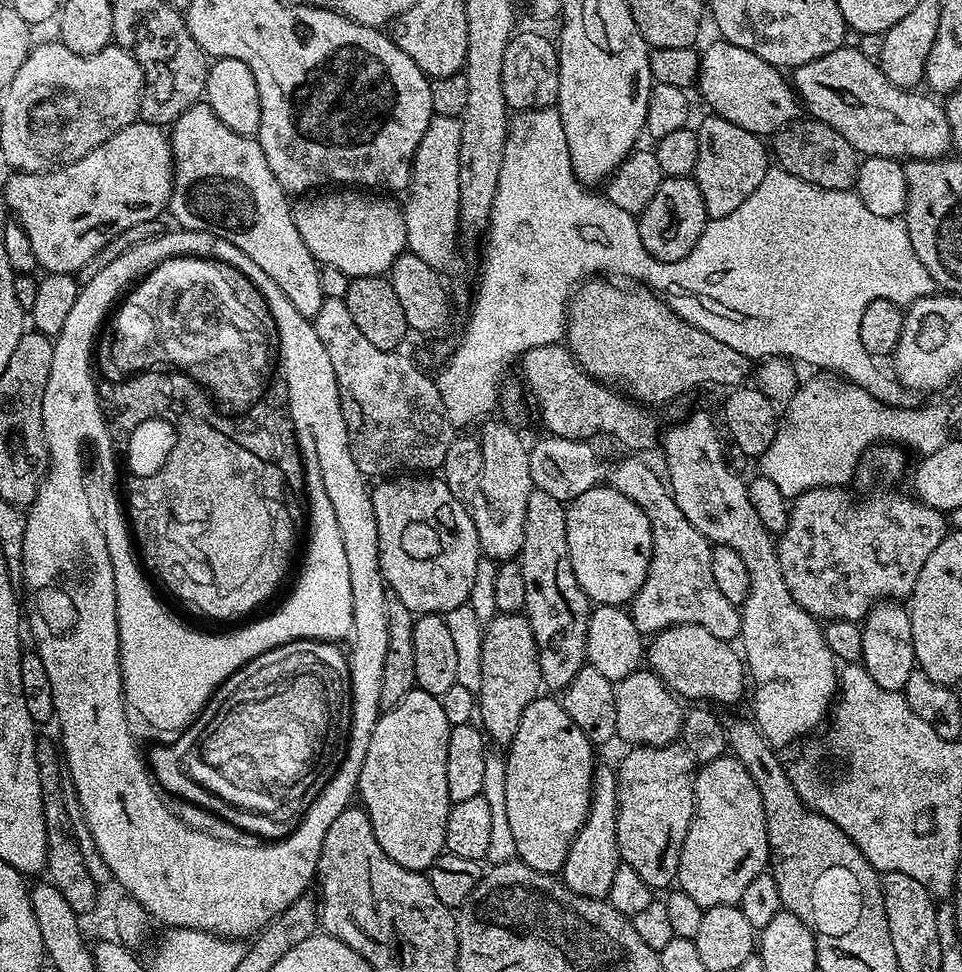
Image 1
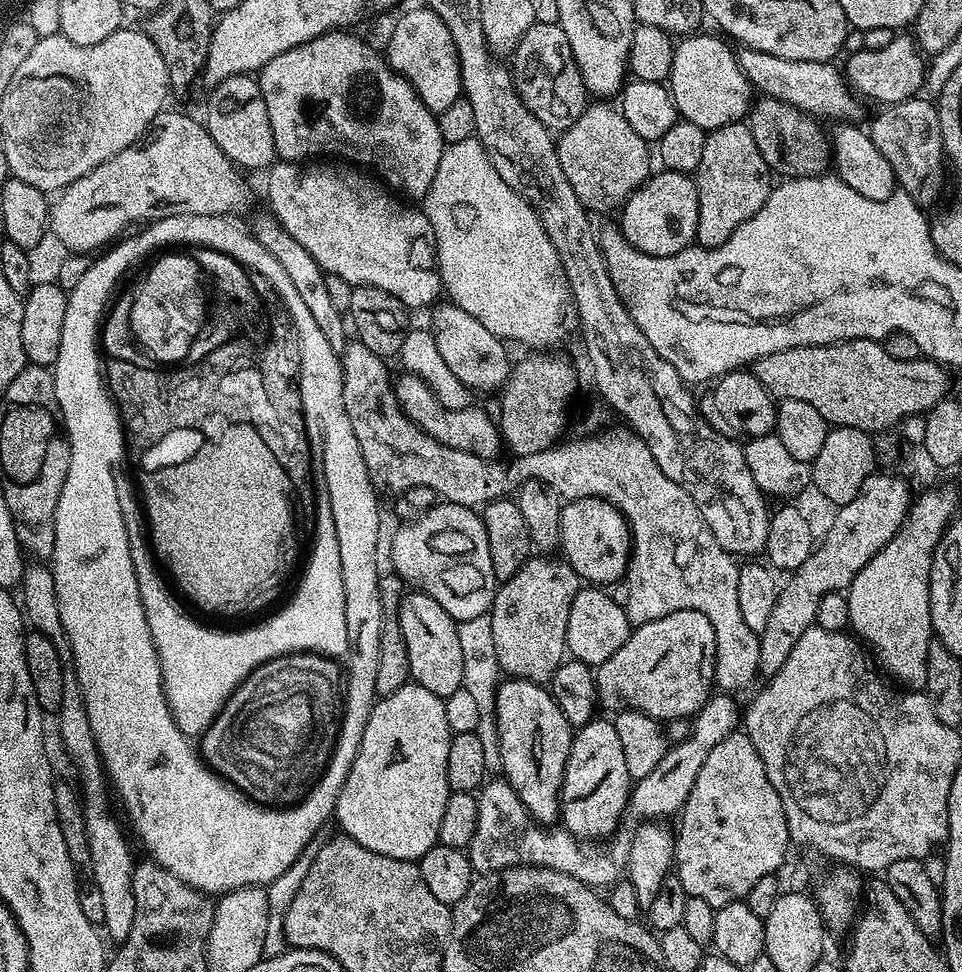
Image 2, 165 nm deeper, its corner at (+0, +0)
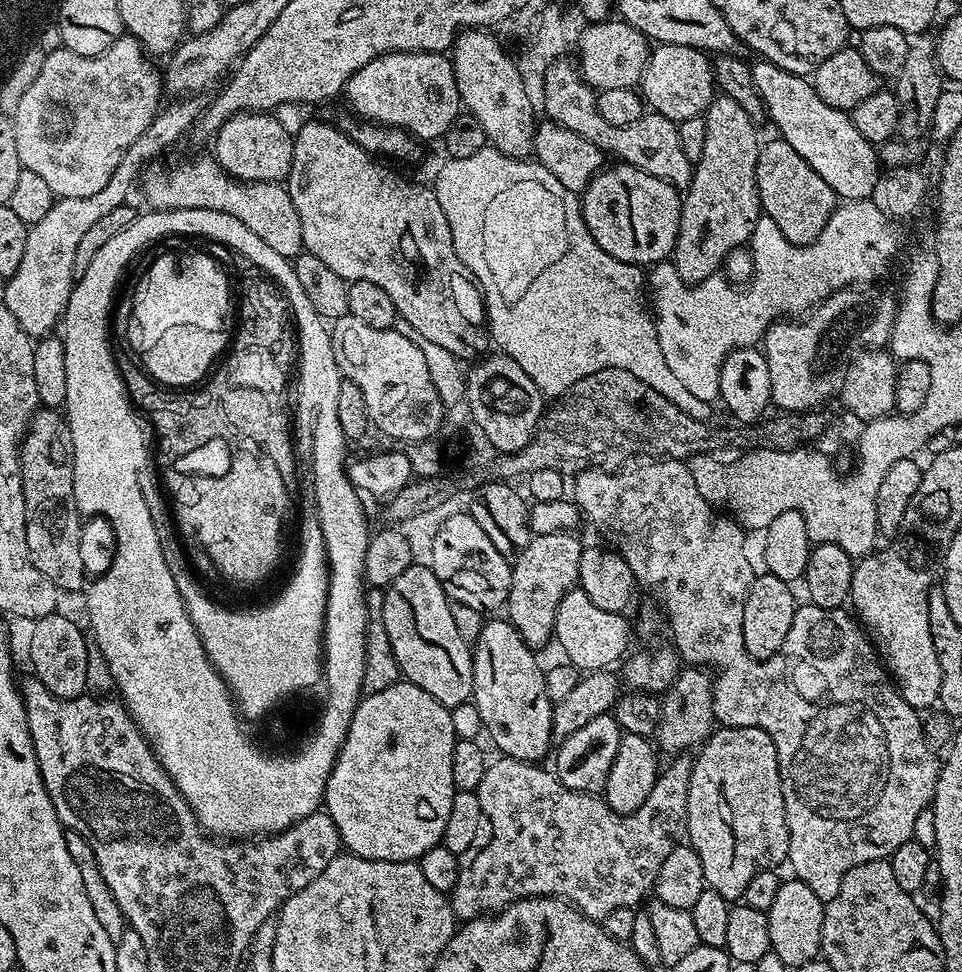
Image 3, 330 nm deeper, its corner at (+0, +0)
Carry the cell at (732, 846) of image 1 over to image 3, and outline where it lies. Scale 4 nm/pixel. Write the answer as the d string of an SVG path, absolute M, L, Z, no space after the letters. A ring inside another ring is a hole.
M720 726L713 731L712 735L704 741L702 747L695 753L692 762L692 773L690 774L690 786L688 787L688 827L686 829L687 843L702 858L702 874L707 887L718 890L722 898L729 902L736 902L743 897L746 890L746 882L754 878L754 874L761 870L771 869L772 864L784 864L788 859L788 823L786 822L786 806L782 794L782 778L778 766L778 750L774 750L774 742L766 730L754 726Z

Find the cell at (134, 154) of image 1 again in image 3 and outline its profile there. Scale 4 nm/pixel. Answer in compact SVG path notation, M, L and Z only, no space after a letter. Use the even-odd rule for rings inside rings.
M215 155L196 156L189 164L158 164L152 162L142 173L144 196L153 209L158 208L205 208L222 210L222 214L234 214L238 222L244 223L266 246L271 246L277 254L289 258L300 255L302 242L302 218L294 210L287 187L283 183L249 182L235 180L224 167L218 163Z

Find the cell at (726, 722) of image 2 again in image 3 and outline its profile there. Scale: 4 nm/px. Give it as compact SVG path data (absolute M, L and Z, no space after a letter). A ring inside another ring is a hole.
M680 754L663 765L662 771L656 777L654 782L654 790L650 790L650 798L646 798L646 802L642 802L642 806L638 806L638 810L634 810L628 816L619 816L618 813L612 811L608 801L599 795L591 792L575 792L565 786L561 780L556 777L555 771L548 772L536 762L526 760L510 760L507 758L496 758L500 760L492 760L489 763L486 774L482 778L479 788L475 794L480 800L480 805L484 811L484 818L487 827L492 827L492 837L488 840L485 848L477 847L461 863L460 873L458 874L458 882L454 886L454 890L450 893L452 902L452 913L456 916L457 921L467 922L475 920L477 916L491 914L500 911L508 904L513 904L516 900L525 900L531 896L555 896L557 900L567 900L579 910L583 916L589 916L591 920L602 922L606 918L606 914L610 914L610 910L618 910L619 908L636 908L639 900L644 895L651 893L656 887L656 879L658 878L658 870L662 870L662 862L666 862L670 850L674 850L677 844L681 843L682 837L685 835L688 827L688 787L690 786L690 774L692 773L693 757L688 754Z

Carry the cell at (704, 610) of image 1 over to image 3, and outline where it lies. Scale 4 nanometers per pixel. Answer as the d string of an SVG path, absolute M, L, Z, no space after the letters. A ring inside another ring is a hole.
M656 458L651 461L653 464L644 464L641 468L636 468L633 472L630 470L620 470L615 474L600 471L596 468L588 468L584 472L580 472L574 476L576 485L571 485L570 496L577 508L580 509L583 519L588 520L609 540L607 542L616 552L620 554L625 560L626 565L633 572L635 583L642 589L653 588L656 591L656 596L660 599L660 604L664 607L664 612L668 615L668 624L672 627L672 636L676 639L674 643L675 651L678 653L679 659L688 666L703 666L705 669L711 670L714 673L714 683L712 686L712 701L714 702L714 714L716 715L715 723L720 726L754 726L766 730L766 734L770 734L770 738L774 742L774 750L778 750L778 766L780 767L780 777L782 778L782 794L784 795L784 805L786 806L786 822L788 823L788 859L787 863L792 864L795 879L800 880L806 886L810 886L810 890L814 890L814 894L818 894L818 898L825 902L832 900L838 894L838 886L842 886L842 878L846 878L846 874L850 870L854 870L854 866L862 866L866 862L874 862L875 860L888 860L894 854L894 850L898 850L898 846L902 846L902 842L913 839L914 822L918 819L918 814L930 808L933 798L936 796L936 783L940 777L940 770L942 767L941 757L936 757L937 749L929 744L927 737L924 735L924 725L922 723L922 716L917 709L911 708L906 701L900 697L900 689L896 687L895 683L890 679L889 673L886 671L871 639L866 635L863 627L851 615L847 616L847 611L844 608L823 608L811 602L804 602L799 605L794 614L794 622L790 626L790 634L786 634L786 642L782 642L779 650L772 655L768 660L755 660L751 654L744 648L744 639L742 638L742 610L744 609L744 595L747 593L750 583L750 575L748 576L748 564L744 560L740 560L740 551L744 548L745 529L741 527L735 519L727 518L728 520L716 520L713 505L706 502L706 498L702 498L702 494L698 494L698 486L694 486L694 478L690 478L690 470L687 463L683 459L667 459Z

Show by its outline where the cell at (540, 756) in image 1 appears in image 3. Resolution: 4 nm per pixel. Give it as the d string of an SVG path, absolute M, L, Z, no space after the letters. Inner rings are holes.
M506 618L485 619L482 630L472 648L472 703L476 704L481 715L483 731L496 743L497 753L510 760L543 761L543 756L553 747L552 738L552 699L546 694L545 669L536 661L537 653L529 648L518 630Z

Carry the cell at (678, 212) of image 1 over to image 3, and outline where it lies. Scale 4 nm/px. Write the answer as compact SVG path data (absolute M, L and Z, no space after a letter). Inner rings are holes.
M616 162L613 165L613 168L608 166L597 172L595 178L584 187L582 193L580 212L584 216L594 242L598 242L598 246L602 246L606 254L622 262L651 266L667 261L676 249L682 203L681 193L668 181L654 178L654 174L646 174L646 170L638 170L623 162Z

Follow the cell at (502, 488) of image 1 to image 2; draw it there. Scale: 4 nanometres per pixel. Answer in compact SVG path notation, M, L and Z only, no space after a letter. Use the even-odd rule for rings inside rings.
M407 371L401 375L397 375L394 380L396 403L406 414L406 418L410 418L410 422L414 422L426 434L430 434L430 438L454 450L473 452L475 456L480 456L483 460L496 460L499 457L500 450L502 452L502 441L500 429L493 417L491 420L482 409L476 408L477 406L458 410L444 408L442 402L438 402L438 398L421 376L415 376L413 372Z

